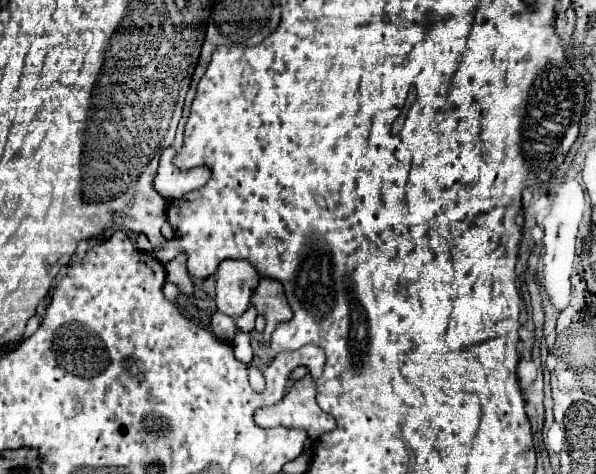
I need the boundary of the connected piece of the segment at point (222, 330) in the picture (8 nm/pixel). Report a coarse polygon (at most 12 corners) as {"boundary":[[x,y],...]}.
{"boundary":[[218,315],[212,323],[214,333],[222,341],[234,341],[234,321],[230,317]]}

